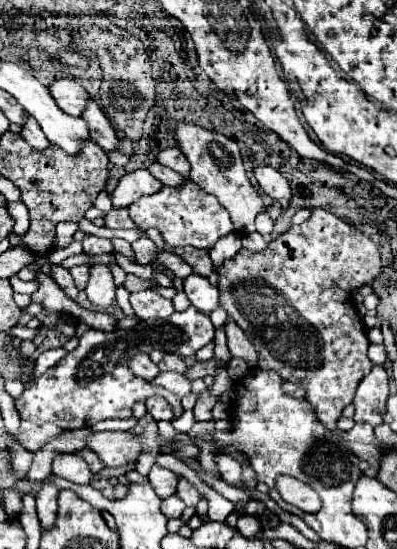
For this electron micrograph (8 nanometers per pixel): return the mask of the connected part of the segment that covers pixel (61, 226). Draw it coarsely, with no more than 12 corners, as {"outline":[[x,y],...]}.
{"outline":[[58,223],[60,247],[70,243],[78,223]]}

